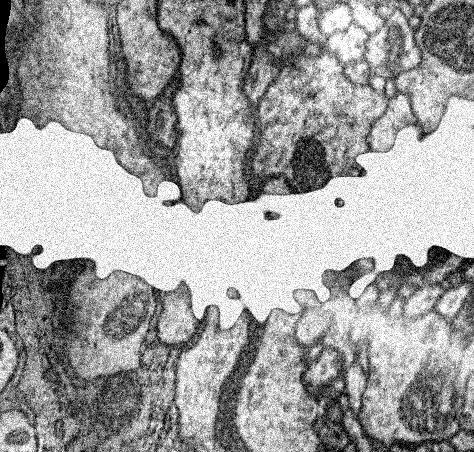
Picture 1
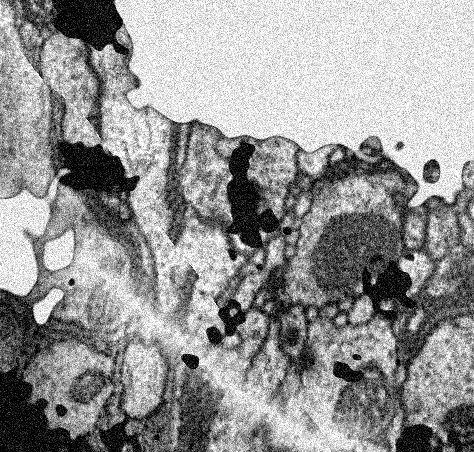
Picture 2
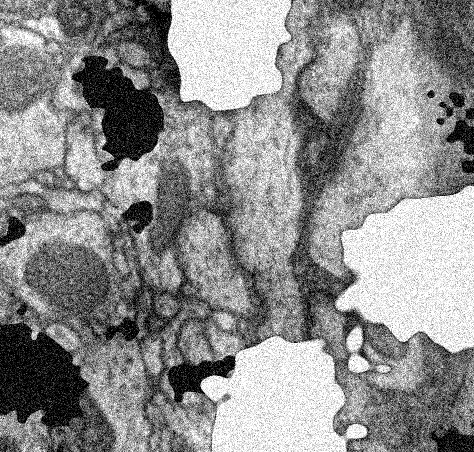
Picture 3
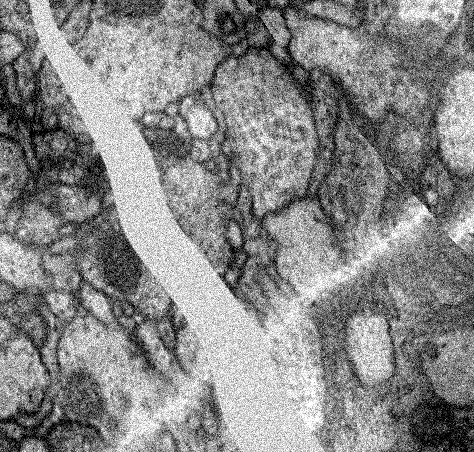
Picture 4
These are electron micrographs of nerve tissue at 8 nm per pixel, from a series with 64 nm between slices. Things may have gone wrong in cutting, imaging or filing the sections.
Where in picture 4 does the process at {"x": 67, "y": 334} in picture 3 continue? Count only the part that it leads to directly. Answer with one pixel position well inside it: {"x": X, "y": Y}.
{"x": 98, "y": 306}

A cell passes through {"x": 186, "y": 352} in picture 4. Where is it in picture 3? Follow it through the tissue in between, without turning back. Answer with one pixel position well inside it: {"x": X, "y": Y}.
{"x": 191, "y": 341}

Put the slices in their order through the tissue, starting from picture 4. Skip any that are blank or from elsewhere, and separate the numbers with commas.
4, 2, 1, 3

